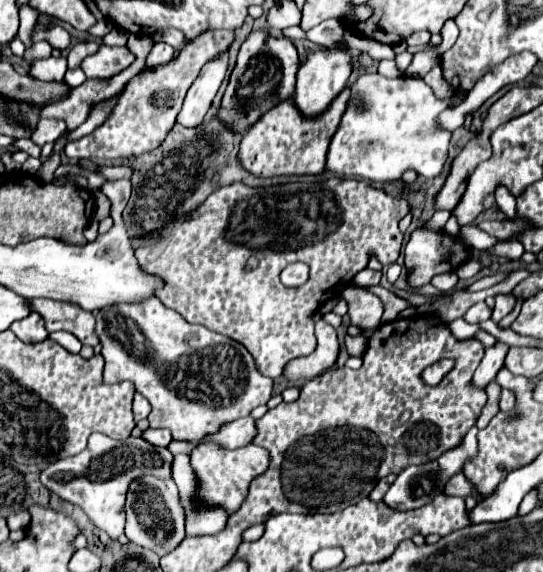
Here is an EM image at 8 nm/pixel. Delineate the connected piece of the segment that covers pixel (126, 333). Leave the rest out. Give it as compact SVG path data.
M157 298L111 304L101 308L95 318L97 318L95 334L99 336L101 356L105 358L103 380L133 382L135 390L143 394L153 408L148 416L149 426L154 429L170 430L173 440L197 444L205 436L219 432L223 424L249 416L249 412L255 406L267 404L267 400L271 398L273 380L257 372L251 354L241 344L235 344L235 340L215 334L203 326L185 324L185 320L179 314L171 312L171 308L163 306Z

